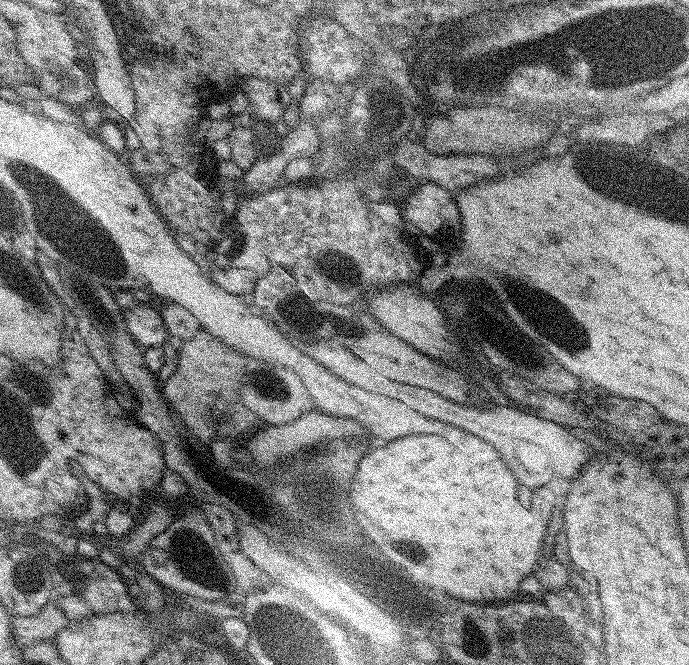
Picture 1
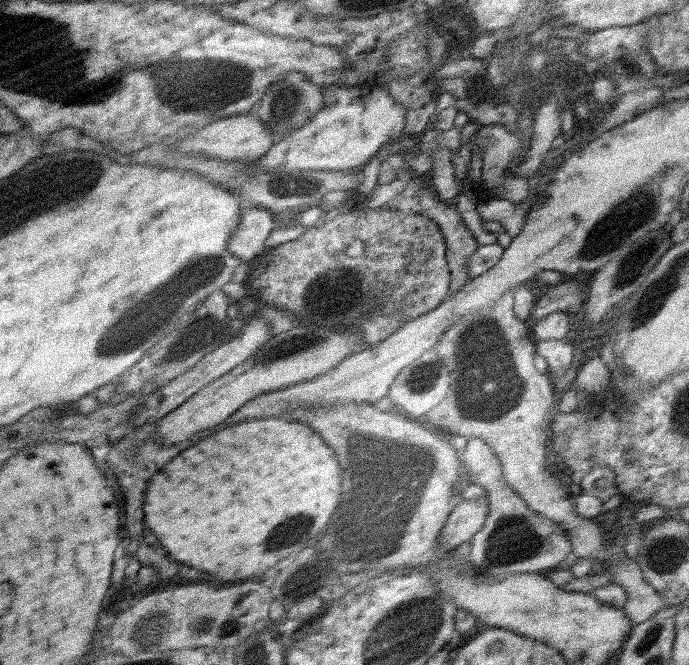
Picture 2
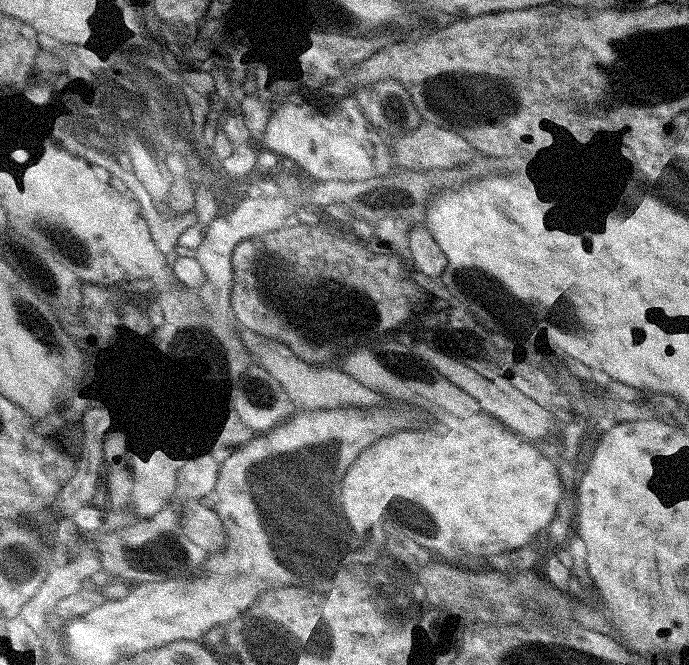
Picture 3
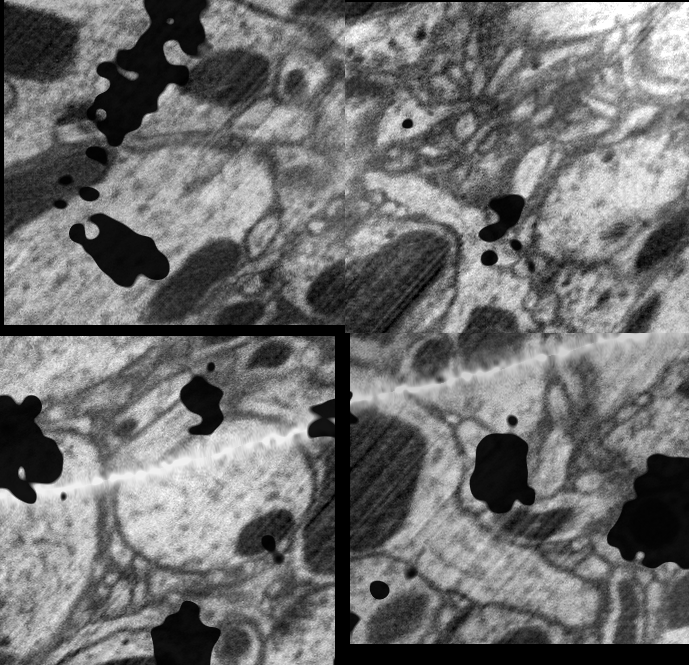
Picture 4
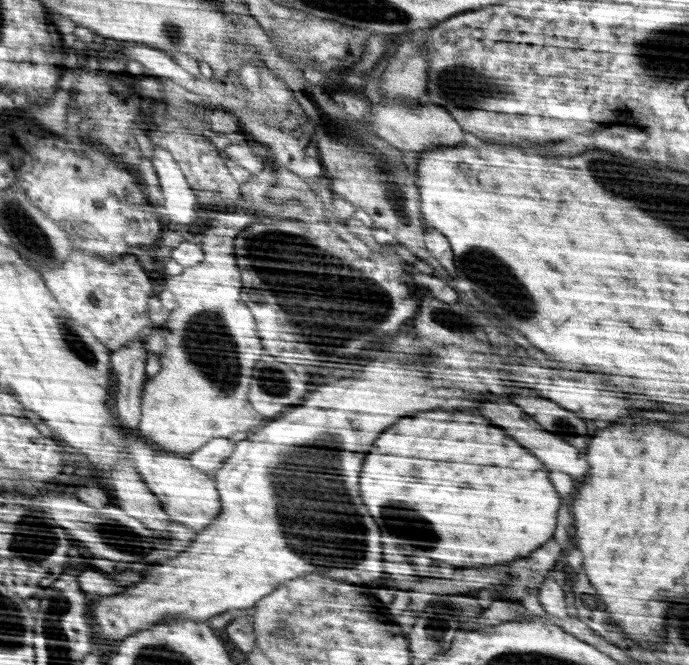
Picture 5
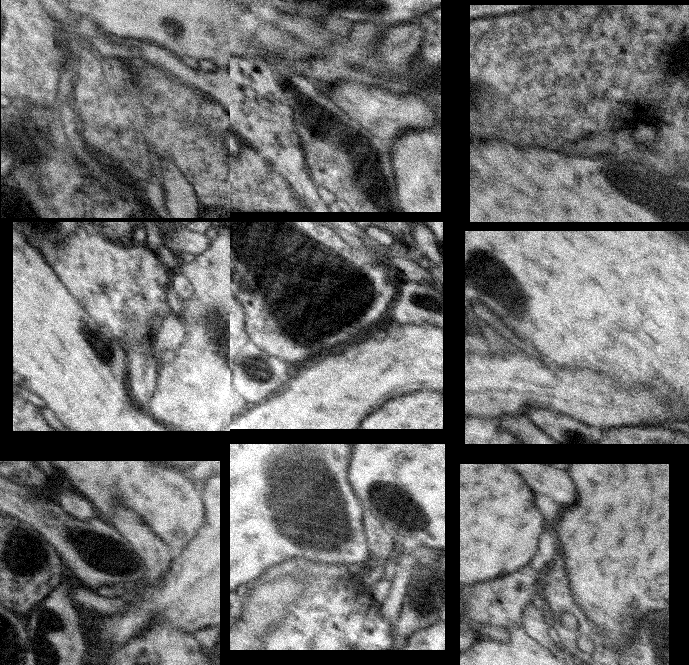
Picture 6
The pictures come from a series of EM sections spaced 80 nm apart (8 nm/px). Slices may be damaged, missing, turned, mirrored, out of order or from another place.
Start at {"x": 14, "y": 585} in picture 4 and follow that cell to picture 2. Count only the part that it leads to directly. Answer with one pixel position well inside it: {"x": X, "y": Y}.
{"x": 49, "y": 531}

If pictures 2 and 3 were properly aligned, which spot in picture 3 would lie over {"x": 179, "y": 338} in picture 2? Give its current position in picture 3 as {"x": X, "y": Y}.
{"x": 499, "y": 352}

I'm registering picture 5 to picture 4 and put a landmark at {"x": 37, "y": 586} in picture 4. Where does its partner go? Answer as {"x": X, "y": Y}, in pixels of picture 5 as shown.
{"x": 632, "y": 582}

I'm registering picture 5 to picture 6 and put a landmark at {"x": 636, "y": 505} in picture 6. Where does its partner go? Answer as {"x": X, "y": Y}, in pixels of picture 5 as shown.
{"x": 656, "y": 485}

